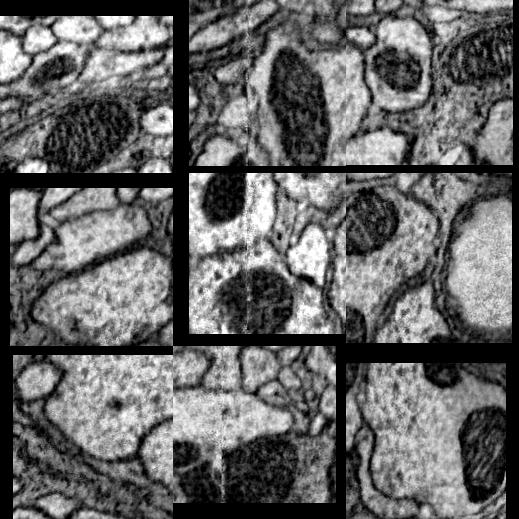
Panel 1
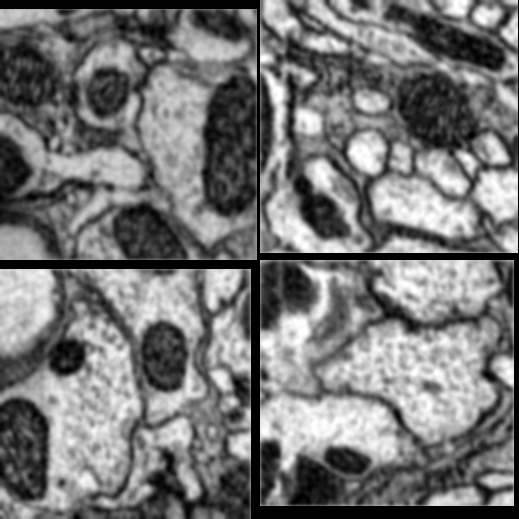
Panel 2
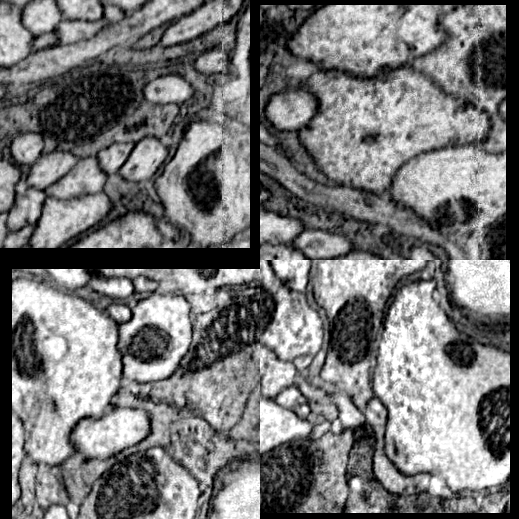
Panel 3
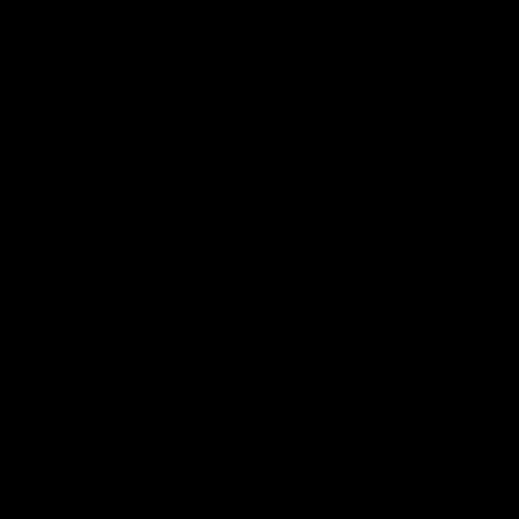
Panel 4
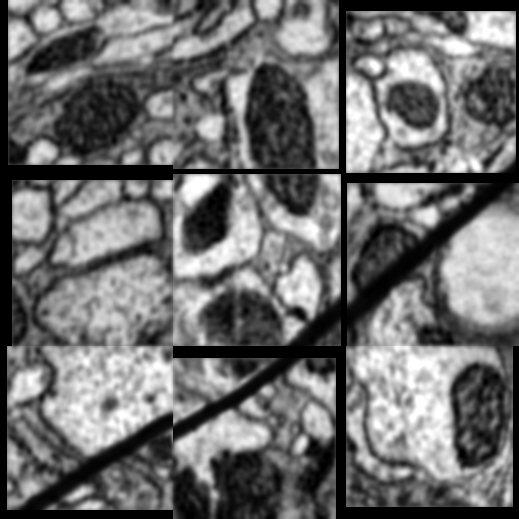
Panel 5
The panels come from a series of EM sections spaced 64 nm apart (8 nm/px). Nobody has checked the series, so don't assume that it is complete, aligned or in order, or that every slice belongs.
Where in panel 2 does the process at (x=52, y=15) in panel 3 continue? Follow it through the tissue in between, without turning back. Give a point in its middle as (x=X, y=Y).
(x=486, y=16)

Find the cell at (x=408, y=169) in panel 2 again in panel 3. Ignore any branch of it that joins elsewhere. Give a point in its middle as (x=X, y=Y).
(x=110, y=160)

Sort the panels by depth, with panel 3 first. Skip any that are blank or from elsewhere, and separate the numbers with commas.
3, 1, 5, 2

